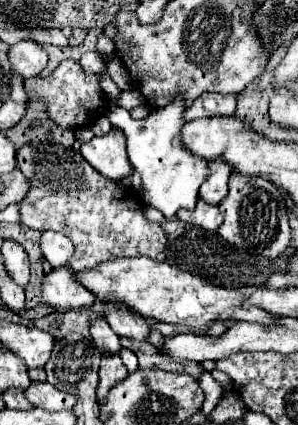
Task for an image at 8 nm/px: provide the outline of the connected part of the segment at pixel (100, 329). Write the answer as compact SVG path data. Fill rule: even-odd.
M94 319L90 323L90 335L98 347L98 351L108 357L108 355L118 355L122 345L120 345L120 337L112 331L112 327L108 325L106 319Z

